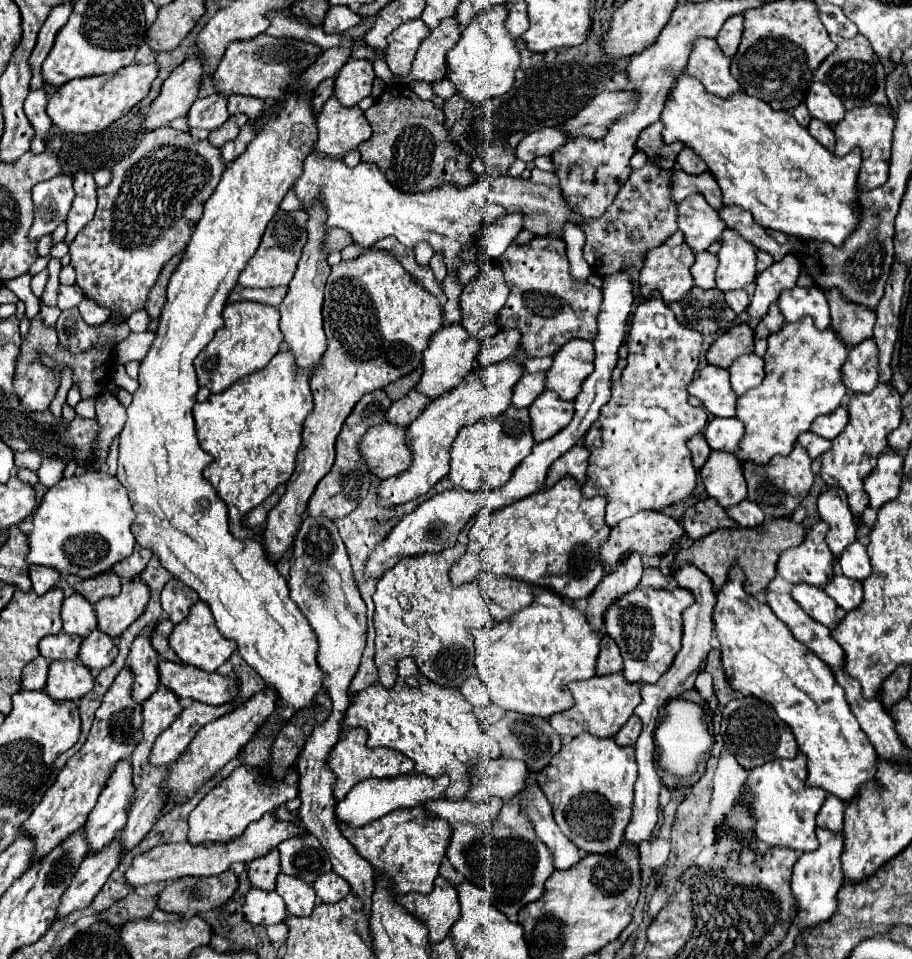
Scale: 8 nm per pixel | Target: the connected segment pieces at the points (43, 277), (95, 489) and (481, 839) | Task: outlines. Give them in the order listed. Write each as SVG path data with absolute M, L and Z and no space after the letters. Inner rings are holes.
M44 269L44 271L40 271L40 273L36 273L36 275L32 277L30 289L32 289L32 293L34 293L38 299L40 299L40 295L42 295L42 291L44 291L46 281L48 281L48 269Z
M88 471L62 479L46 491L40 505L32 515L34 529L28 533L26 563L32 591L38 595L48 593L60 575L94 577L108 571L116 561L132 555L134 537L130 525L134 511L116 477L104 471ZM44 567L52 569L44 569ZM56 571L60 573L56 573Z
M520 793L504 799L498 817L492 819L490 825L486 825L484 821L480 829L478 829L478 803L476 801L436 799L436 801L426 801L422 807L432 817L438 817L450 823L452 835L450 835L450 845L446 849L448 861L468 881L488 889L488 893L492 893L494 905L508 919L514 921L518 911L524 905L542 897L544 883L554 873L554 865L548 853L548 847L538 839L532 823L522 813ZM490 829L492 829L492 845L490 845Z

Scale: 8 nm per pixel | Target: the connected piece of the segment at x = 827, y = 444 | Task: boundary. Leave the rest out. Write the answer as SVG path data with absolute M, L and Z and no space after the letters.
M812 431L802 433L802 435L798 437L798 443L808 451L808 455L810 455L812 459L818 459L822 453L826 453L826 451L832 447L832 441L822 439L822 437L816 437Z

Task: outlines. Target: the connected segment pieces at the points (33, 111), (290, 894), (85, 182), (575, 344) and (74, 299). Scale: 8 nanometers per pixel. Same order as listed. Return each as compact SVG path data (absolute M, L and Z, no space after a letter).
M30 89L26 101L24 101L24 113L28 115L32 127L36 129L36 137L32 141L32 153L42 153L44 151L44 135L50 129L50 117L46 115L46 91L44 89Z
M280 873L276 881L276 893L284 899L286 911L294 917L308 917L316 907L314 889L298 877L286 877Z
M76 173L74 175L74 201L72 201L72 209L68 213L66 219L66 237L64 243L72 243L76 233L94 217L94 209L96 209L96 183L94 177L90 173Z
M572 339L564 343L546 373L546 389L556 391L564 401L572 401L580 391L582 381L592 373L592 365L594 347L590 341Z
M60 285L58 287L58 309L72 309L84 299L84 293L78 289L78 285Z

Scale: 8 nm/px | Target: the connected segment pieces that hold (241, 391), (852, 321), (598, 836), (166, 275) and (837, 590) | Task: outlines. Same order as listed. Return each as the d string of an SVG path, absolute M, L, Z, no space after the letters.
M288 349L274 355L264 369L238 379L226 391L210 395L208 401L194 405L198 443L214 457L204 469L204 477L226 503L230 531L238 539L254 535L252 529L242 525L246 515L280 483L290 479L302 441L302 423L310 411L310 377L288 357Z
M836 289L828 295L832 323L830 329L840 337L846 347L856 347L858 343L872 337L872 327L876 321L876 313L870 309L860 309L860 305L848 305Z
M632 715L614 739L596 739L590 733L582 733L552 757L544 779L538 777L558 827L586 853L610 853L624 839L624 829L632 817L634 783L638 779L634 749L626 745L634 745L640 731L640 719Z
M182 255L172 257L172 259L164 265L164 269L160 271L160 277L158 277L156 285L152 287L152 291L150 291L150 295L148 295L148 301L146 301L146 307L144 307L146 313L150 315L150 319L158 319L158 317L160 317L160 309L164 307L164 301L166 301L166 285L168 285L168 279L170 279L172 271L176 269L176 265L180 263L180 259L182 259Z
M836 575L826 587L824 591L828 593L828 597L832 597L838 607L842 607L844 611L852 611L862 603L862 583L860 581L852 581L850 577L844 575Z

